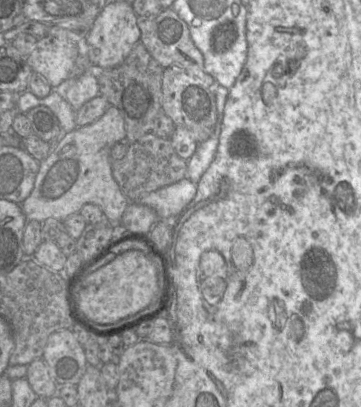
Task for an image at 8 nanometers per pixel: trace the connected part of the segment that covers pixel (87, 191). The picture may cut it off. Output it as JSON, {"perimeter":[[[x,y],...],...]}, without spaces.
{"perimeter":[[[113,105],[95,122],[77,127],[63,133],[62,136],[51,144],[49,155],[39,162],[39,170],[35,178],[30,195],[21,203],[23,213],[28,220],[43,222],[49,218],[64,221],[70,215],[79,213],[81,208],[88,203],[98,205],[105,217],[112,223],[120,223],[121,217],[129,204],[129,199],[123,194],[118,183],[113,177],[110,150],[114,144],[124,142],[126,139],[125,121],[121,112]]]}

